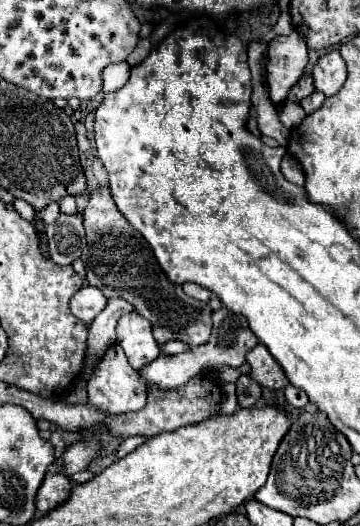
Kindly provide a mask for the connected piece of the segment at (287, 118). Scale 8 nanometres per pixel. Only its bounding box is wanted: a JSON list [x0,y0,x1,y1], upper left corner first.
[277,102,305,128]

